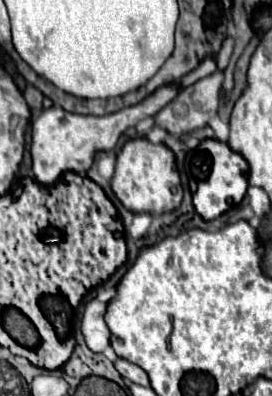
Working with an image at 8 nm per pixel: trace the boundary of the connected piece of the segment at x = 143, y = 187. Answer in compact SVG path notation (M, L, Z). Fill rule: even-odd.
M131 139L117 155L115 175L111 179L115 197L131 213L161 215L177 209L183 199L183 187L175 155L165 145L153 145L147 139Z

